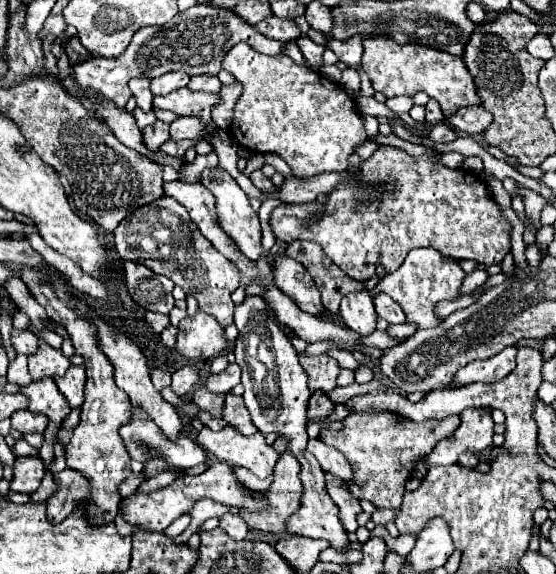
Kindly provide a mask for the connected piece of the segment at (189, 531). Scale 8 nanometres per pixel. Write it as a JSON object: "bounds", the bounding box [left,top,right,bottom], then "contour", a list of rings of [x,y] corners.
{"bounds":[175,499,229,545],"contour":[[[201,499],[201,501],[197,501],[197,505],[189,511],[189,515],[191,515],[189,527],[187,527],[181,535],[175,537],[175,543],[177,543],[177,545],[185,545],[185,543],[189,541],[189,537],[195,535],[209,517],[221,517],[221,515],[225,515],[227,511],[229,511],[227,505],[215,503],[215,501],[211,501],[211,499]]]}

